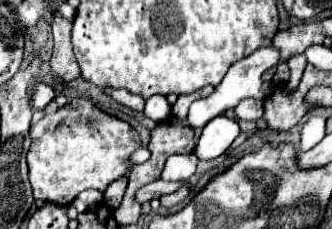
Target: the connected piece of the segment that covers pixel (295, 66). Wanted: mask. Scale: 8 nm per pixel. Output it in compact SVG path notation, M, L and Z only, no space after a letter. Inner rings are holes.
M297 54L297 56L289 58L289 60L287 60L287 64L289 64L289 70L291 70L289 90L295 90L295 86L297 86L297 84L299 84L299 80L301 80L301 74L303 74L303 70L305 70L305 66L307 66L307 60L305 60L305 56L303 56L303 54Z

